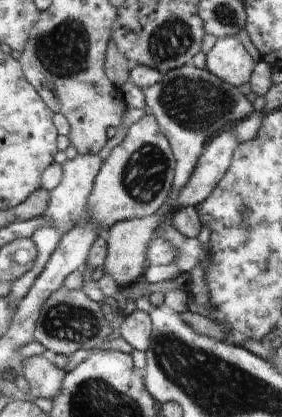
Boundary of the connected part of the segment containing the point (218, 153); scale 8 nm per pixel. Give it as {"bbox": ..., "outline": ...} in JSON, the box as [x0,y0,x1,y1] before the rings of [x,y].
{"bbox":[177,130,240,208],"outline":[[[230,130],[214,137],[198,159],[189,183],[179,192],[177,206],[196,208],[201,205],[230,168],[240,143],[235,132]]]}

